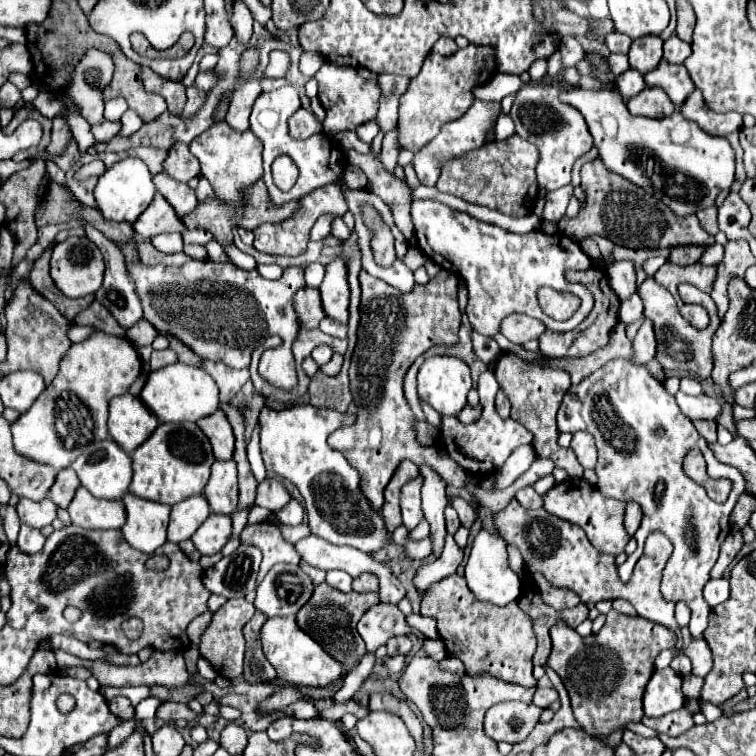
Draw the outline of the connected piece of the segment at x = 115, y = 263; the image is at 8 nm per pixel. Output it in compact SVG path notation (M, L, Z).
M81 220L81 224L85 228L87 238L93 244L97 244L97 248L101 250L101 254L107 262L105 278L103 278L101 288L95 292L95 300L113 314L113 318L117 320L119 326L131 328L137 320L143 318L143 310L141 310L141 302L135 294L135 286L133 286L129 274L125 272L123 254L117 248L117 244L107 240L91 224L87 224L83 220Z

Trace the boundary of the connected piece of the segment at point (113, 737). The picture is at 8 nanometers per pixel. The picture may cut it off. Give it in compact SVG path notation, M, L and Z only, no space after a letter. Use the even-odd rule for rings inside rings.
M135 720L123 721L121 725L115 727L108 735L109 742L107 750L113 749L120 745L134 730Z

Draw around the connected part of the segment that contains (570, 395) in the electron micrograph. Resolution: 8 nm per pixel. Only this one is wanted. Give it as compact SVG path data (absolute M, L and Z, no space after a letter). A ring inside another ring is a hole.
M611 360L589 378L585 378L581 384L571 386L557 412L557 426L559 432L591 432L599 448L597 488L605 496L623 502L637 502L643 510L641 526L635 532L637 550L627 558L627 562L619 566L621 580L629 582L631 572L643 554L645 538L651 532L663 532L673 544L673 556L669 558L663 572L661 594L669 602L685 602L691 608L689 630L693 638L703 638L703 630L707 628L711 612L709 604L703 598L703 586L707 584L709 570L719 556L719 546L729 532L729 514L737 498L745 492L743 474L733 466L715 460L707 446L707 440L703 440L693 422L683 416L675 398L663 390L663 384L655 380L647 368L635 366L627 360ZM597 396L603 396L603 402L607 402L605 408L599 408L595 404ZM657 426L665 430L663 436L655 436ZM691 448L701 450L707 462L709 478L729 478L733 482L733 490L727 502L713 502L707 496L707 490L683 472L683 458L685 454L689 454ZM689 516L693 516L699 538L697 554L693 554L681 538L681 530Z

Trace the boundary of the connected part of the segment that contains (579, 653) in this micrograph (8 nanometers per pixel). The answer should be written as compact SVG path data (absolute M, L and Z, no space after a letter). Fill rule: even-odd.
M617 610L607 614L607 622L599 634L581 638L573 628L557 622L551 628L553 648L547 664L561 676L569 696L575 720L593 738L609 738L617 730L625 730L629 722L643 718L643 690L653 674L653 662L665 648L675 648L677 636L661 624L641 616L625 616Z

